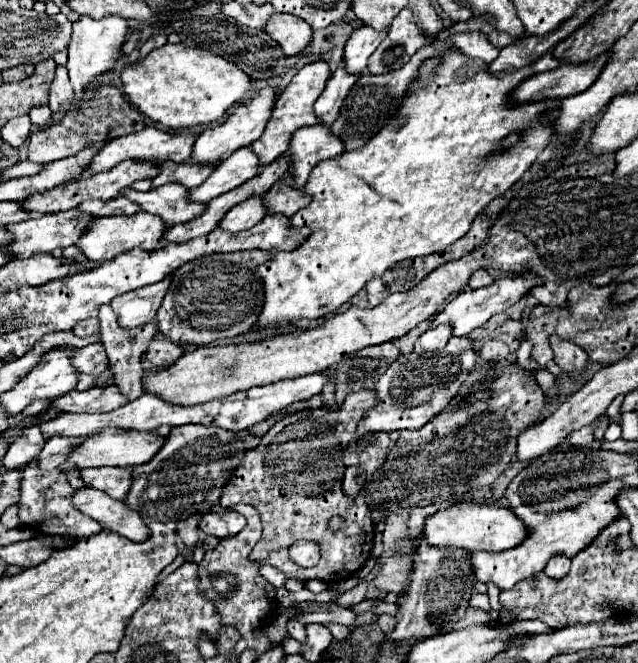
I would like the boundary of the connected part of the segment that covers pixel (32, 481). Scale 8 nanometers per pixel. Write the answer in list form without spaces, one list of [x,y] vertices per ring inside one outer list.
[[[63,469],[31,473],[29,479],[21,481],[21,499],[19,499],[21,523],[27,527],[45,531],[47,535],[67,535],[67,537],[77,537],[77,539],[101,533],[103,527],[97,521],[93,521],[91,517],[85,517],[79,509],[73,507],[73,503],[71,503],[73,493],[75,493],[75,489],[69,485]]]

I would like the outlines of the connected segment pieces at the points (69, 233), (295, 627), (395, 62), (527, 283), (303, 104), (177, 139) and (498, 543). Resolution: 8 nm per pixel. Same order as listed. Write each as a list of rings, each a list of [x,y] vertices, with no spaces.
[[[69,209],[65,213],[37,215],[27,221],[11,224],[15,241],[7,249],[13,253],[13,257],[31,257],[33,253],[51,253],[57,247],[59,249],[71,247],[77,243],[77,237],[81,237],[81,233],[85,233],[91,219],[93,217],[89,217],[89,213],[83,213],[79,209]]]
[[[289,619],[289,621],[287,621],[287,633],[289,633],[293,639],[297,639],[299,643],[305,641],[305,625],[299,623],[297,619]]]
[[[403,9],[393,19],[385,41],[369,57],[367,69],[371,75],[381,75],[393,69],[401,69],[415,55],[417,49],[429,45],[431,41],[433,37],[419,31],[411,9]]]
[[[513,273],[513,275],[505,275],[505,277],[499,277],[497,281],[493,281],[489,287],[481,287],[481,289],[467,289],[467,291],[461,291],[453,301],[447,303],[447,307],[435,317],[435,321],[429,325],[429,327],[437,327],[441,323],[449,323],[453,325],[453,333],[463,337],[467,333],[471,333],[473,329],[481,327],[485,321],[489,321],[493,315],[497,313],[503,313],[505,309],[509,309],[513,303],[517,303],[523,295],[527,295],[535,285],[541,285],[543,281],[535,275],[535,273]]]
[[[315,61],[305,65],[295,77],[293,81],[285,87],[285,91],[279,95],[273,115],[265,127],[265,133],[251,145],[253,151],[259,155],[261,159],[261,167],[267,167],[269,163],[273,163],[279,155],[283,155],[289,149],[289,141],[293,137],[293,133],[301,127],[309,127],[309,125],[317,125],[321,121],[317,121],[315,113],[313,113],[313,103],[317,101],[317,97],[323,93],[327,79],[331,77],[331,69],[325,61]]]
[[[145,127],[139,133],[131,133],[119,139],[113,139],[109,143],[105,143],[105,147],[93,157],[91,167],[83,173],[83,177],[91,177],[95,173],[101,171],[109,171],[113,169],[117,163],[125,161],[125,159],[137,159],[137,161],[153,161],[153,163],[165,163],[165,161],[175,161],[175,163],[185,163],[189,161],[189,153],[193,151],[193,141],[197,139],[197,133],[169,133],[169,131],[161,131],[155,127]]]
[[[459,501],[449,509],[437,511],[433,517],[425,521],[423,537],[435,547],[463,547],[467,551],[507,551],[525,541],[527,525],[505,507],[495,503],[465,503]]]

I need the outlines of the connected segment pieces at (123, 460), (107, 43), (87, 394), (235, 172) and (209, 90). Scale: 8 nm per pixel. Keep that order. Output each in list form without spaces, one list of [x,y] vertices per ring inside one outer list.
[[[103,429],[101,433],[89,437],[81,447],[73,449],[69,459],[77,463],[81,469],[85,467],[133,467],[133,465],[143,465],[149,461],[149,457],[157,455],[161,445],[165,443],[165,437],[159,435],[157,431],[135,431],[135,429]]]
[[[81,15],[79,21],[73,23],[73,33],[69,41],[69,79],[75,89],[75,97],[81,99],[85,93],[85,87],[89,81],[93,81],[97,75],[103,75],[113,67],[113,63],[119,57],[121,45],[125,43],[125,37],[129,33],[129,19],[125,17],[103,17],[103,19],[91,19]]]
[[[109,385],[105,389],[95,387],[89,391],[69,391],[57,397],[51,403],[51,409],[67,411],[67,413],[105,413],[113,411],[121,405],[129,403],[129,399],[119,391],[117,385]]]
[[[251,147],[237,149],[233,157],[221,161],[215,167],[215,171],[205,179],[203,185],[191,191],[189,199],[199,201],[199,203],[209,203],[211,199],[249,181],[257,173],[259,173],[259,161],[257,161],[257,155],[251,151]]]
[[[167,43],[145,59],[127,65],[121,71],[121,83],[123,93],[143,115],[173,131],[215,123],[253,85],[235,63],[209,51],[185,47],[183,43]]]

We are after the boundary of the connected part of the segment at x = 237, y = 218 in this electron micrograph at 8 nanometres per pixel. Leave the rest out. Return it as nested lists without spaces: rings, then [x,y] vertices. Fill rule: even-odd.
[[[253,195],[247,201],[233,207],[225,215],[225,219],[219,223],[219,227],[229,233],[237,233],[237,231],[245,231],[257,225],[263,217],[265,217],[265,199],[263,195]]]

